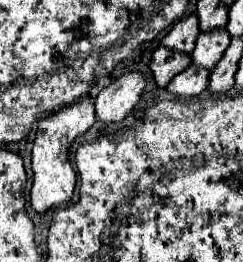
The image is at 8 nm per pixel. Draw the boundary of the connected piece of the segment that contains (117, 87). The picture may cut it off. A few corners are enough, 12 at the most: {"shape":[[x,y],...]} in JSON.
{"shape":[[126,72],[96,96],[98,120],[118,122],[140,100],[146,76]]}

